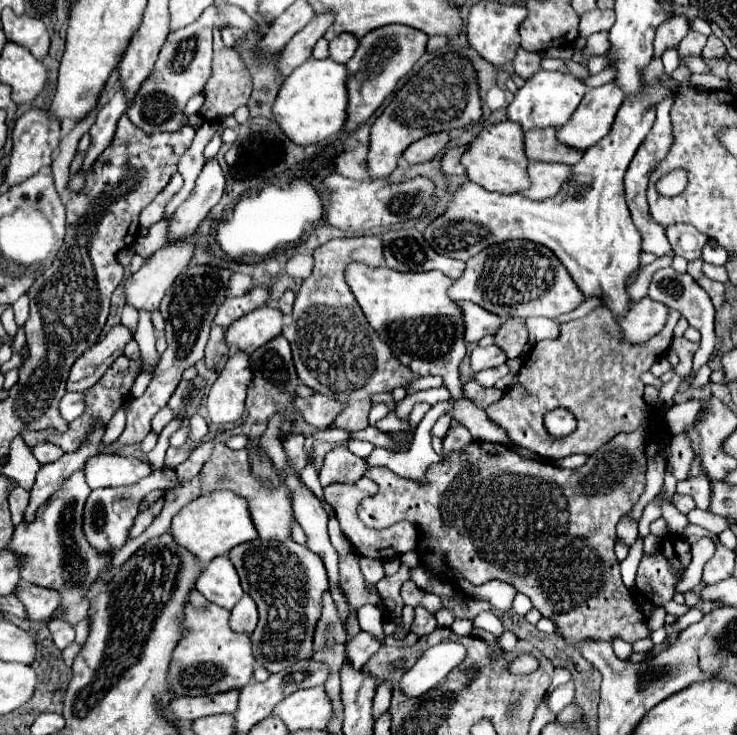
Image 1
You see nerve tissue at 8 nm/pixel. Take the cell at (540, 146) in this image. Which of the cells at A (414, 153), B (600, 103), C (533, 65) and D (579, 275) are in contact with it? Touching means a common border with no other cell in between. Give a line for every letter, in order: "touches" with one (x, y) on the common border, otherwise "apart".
A: apart
B: touches (565, 144)
C: apart
D: touches (579, 160)

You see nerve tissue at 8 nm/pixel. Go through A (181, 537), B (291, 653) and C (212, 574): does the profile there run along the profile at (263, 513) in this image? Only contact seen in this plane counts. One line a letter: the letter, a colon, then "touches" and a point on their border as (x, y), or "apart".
A: touches (246, 504)
B: touches (273, 539)
C: apart

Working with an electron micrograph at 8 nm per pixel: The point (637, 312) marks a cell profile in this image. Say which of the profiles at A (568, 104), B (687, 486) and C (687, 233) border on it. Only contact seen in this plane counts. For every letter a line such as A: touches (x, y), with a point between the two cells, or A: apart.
A: apart
B: apart
C: apart

